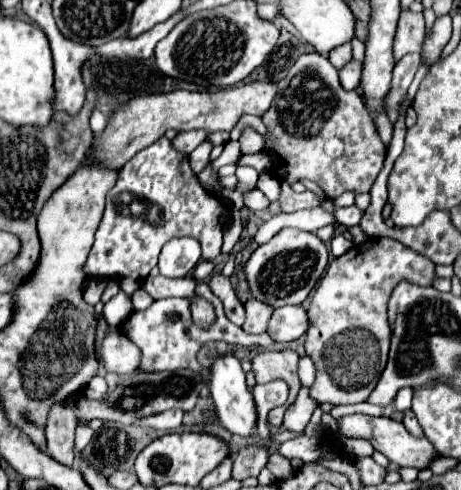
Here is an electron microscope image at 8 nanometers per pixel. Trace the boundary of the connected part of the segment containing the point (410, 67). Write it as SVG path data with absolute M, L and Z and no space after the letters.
M407 54L403 56L397 64L395 64L395 70L393 70L393 84L391 84L391 92L389 92L389 100L399 104L405 94L407 94L407 88L419 68L419 54Z

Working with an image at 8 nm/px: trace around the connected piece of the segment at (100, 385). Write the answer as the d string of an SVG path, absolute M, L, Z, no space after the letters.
M95 376L85 388L87 397L95 400L102 400L107 391L107 383L103 377Z

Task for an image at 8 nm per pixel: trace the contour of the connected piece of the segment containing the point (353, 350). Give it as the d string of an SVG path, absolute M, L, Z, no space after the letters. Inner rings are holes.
M377 238L377 240L365 240L363 244L355 244L355 248L347 250L343 256L333 258L333 262L327 266L325 274L321 276L317 288L311 294L311 306L307 310L309 314L309 330L305 340L305 350L311 356L317 378L311 386L311 396L323 404L359 404L365 402L371 390L377 386L377 380L387 364L389 354L389 342L391 342L391 326L387 320L387 302L389 294L393 292L393 286L397 282L413 282L417 286L433 286L437 274L433 262L419 256L411 248L403 246L401 242L395 242L391 238Z

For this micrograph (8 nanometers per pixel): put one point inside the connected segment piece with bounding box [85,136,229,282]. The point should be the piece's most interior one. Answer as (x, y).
(127, 243)

